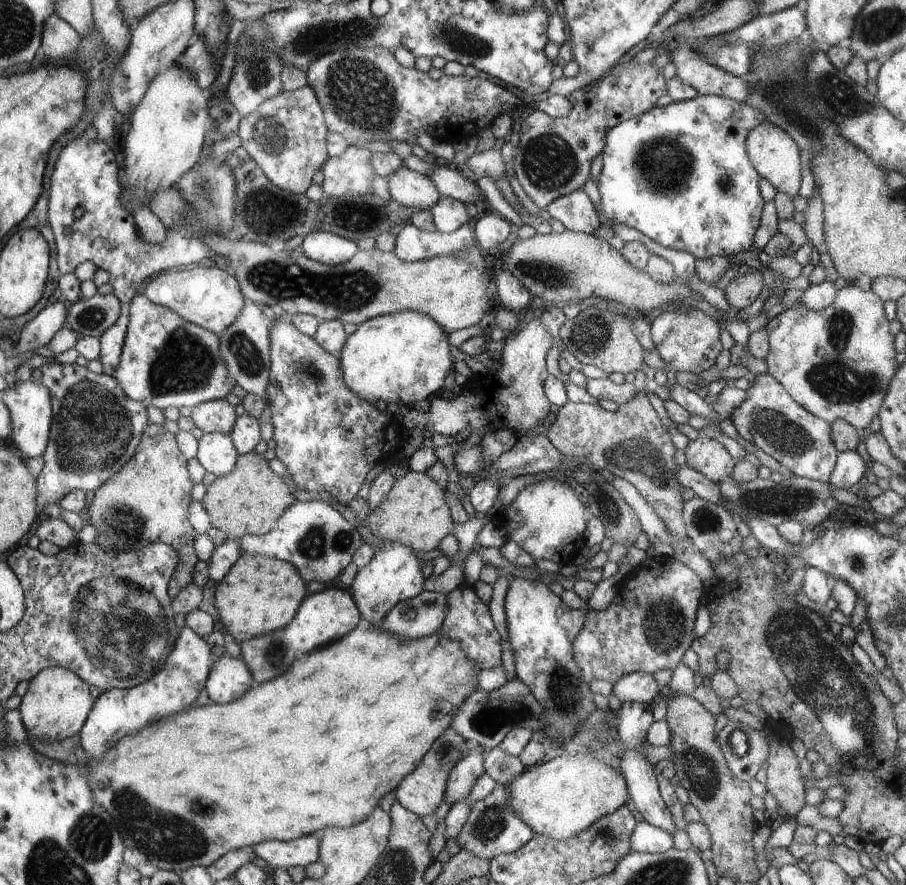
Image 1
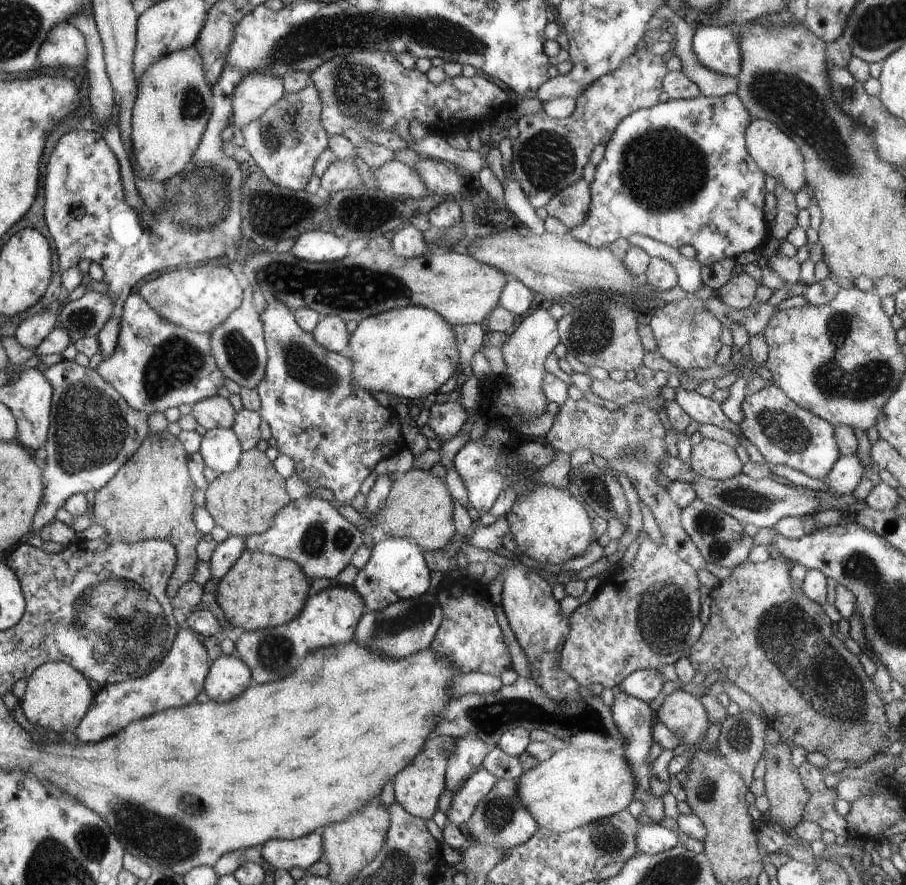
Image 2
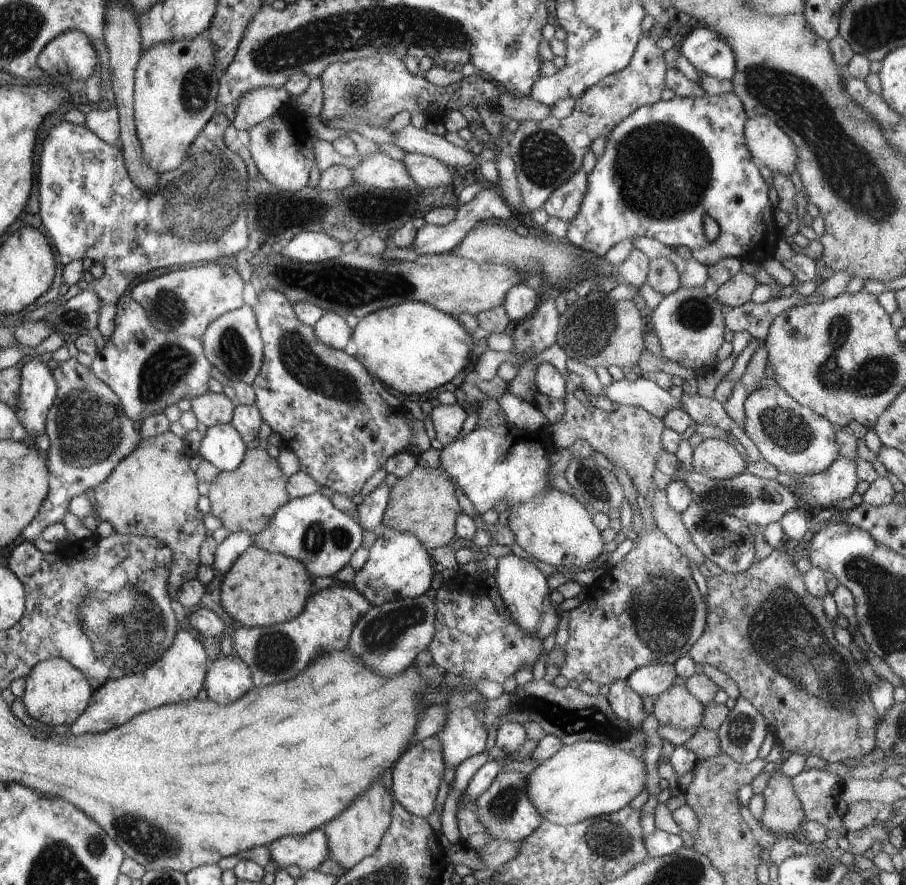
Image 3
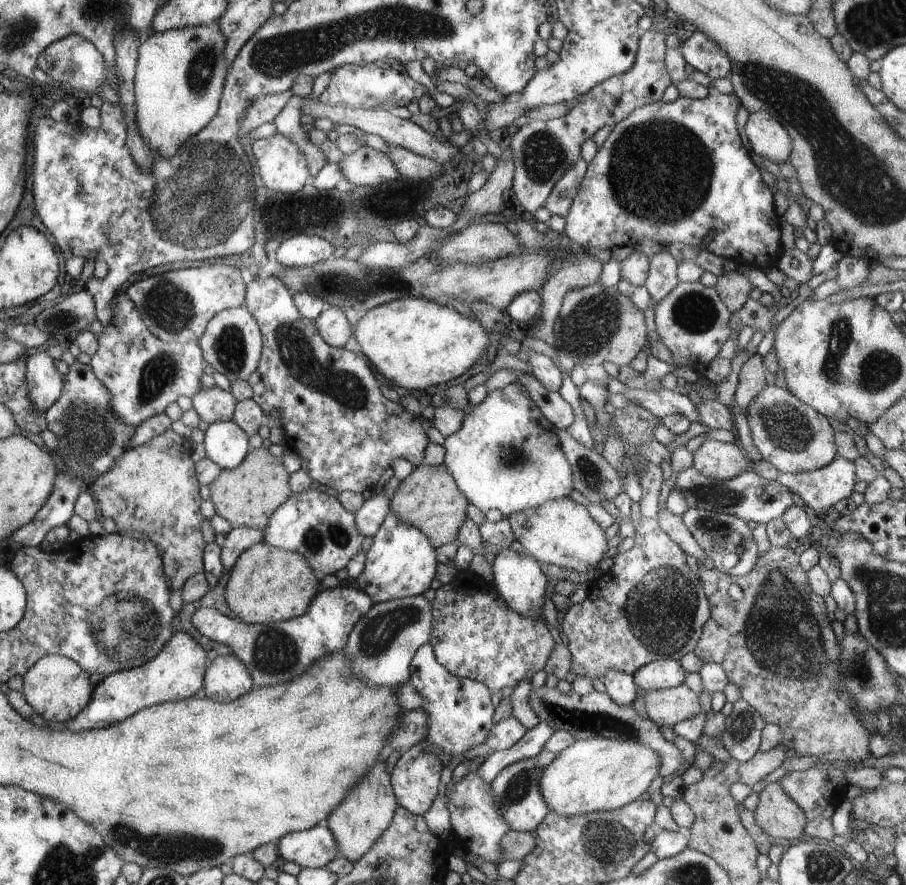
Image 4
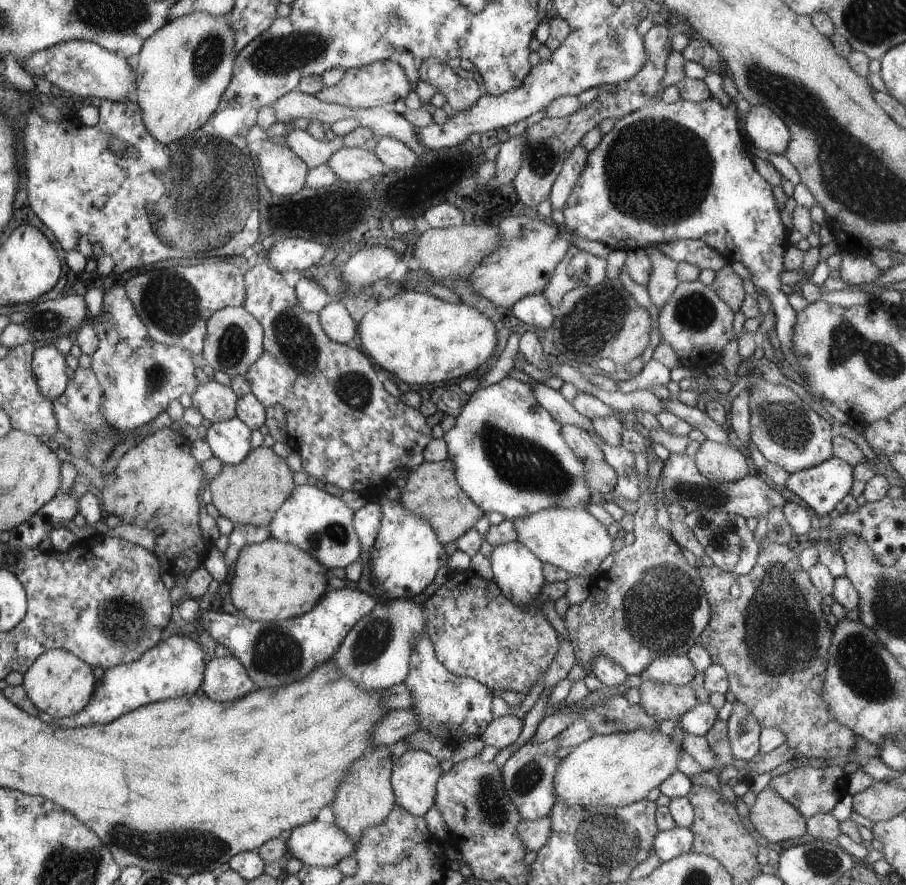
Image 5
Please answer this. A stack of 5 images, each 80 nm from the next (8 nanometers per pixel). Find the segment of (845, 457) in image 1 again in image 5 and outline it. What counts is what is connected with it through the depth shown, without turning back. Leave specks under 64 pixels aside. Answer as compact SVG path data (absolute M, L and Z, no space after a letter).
M833 456L818 466L793 472L784 490L802 498L824 522L835 514L836 504L850 494L854 481L853 466Z

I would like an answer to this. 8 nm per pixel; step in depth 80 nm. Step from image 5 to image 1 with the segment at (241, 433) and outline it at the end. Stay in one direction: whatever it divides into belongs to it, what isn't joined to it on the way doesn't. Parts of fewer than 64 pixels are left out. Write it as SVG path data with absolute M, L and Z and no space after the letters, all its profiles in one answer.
M204 433L195 457L208 472L225 477L232 472L239 456L229 435Z

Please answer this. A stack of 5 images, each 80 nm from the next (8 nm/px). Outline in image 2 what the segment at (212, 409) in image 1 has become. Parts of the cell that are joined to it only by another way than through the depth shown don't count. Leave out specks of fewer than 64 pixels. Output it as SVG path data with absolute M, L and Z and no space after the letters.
M220 395L194 403L191 408L190 414L207 431L215 428L230 429L236 414L230 401Z

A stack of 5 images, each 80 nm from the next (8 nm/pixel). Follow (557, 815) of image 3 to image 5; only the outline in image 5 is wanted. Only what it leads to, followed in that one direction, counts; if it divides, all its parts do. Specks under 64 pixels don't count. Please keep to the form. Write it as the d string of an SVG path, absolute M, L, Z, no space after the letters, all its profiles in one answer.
M659 724L652 731L639 728L592 736L576 745L559 762L553 780L556 803L582 808L623 807L646 799L651 790L677 770L678 750L682 748L679 744L673 740L672 734L662 734Z

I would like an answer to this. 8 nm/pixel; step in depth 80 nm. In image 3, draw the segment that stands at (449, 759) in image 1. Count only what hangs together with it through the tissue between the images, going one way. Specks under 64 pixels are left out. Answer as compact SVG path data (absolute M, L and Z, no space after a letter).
M438 735L425 738L410 745L407 752L393 766L392 794L395 794L396 800L402 806L407 807L417 817L426 818L434 811L434 800L442 784L444 768L447 767L444 766L445 760L442 760L442 745Z

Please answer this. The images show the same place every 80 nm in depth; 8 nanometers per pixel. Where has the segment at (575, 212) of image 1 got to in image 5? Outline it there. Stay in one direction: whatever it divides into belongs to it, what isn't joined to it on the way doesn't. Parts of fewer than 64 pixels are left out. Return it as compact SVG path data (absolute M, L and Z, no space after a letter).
M580 144L574 148L570 156L566 159L558 178L554 181L551 188L549 199L553 210L563 211L565 209L566 201L569 199L573 187L576 186L586 166L587 156L588 153Z

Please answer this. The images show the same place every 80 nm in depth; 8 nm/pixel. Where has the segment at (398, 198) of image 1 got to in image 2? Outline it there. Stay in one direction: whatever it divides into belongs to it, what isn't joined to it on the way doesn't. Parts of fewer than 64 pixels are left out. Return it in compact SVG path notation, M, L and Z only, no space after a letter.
M388 161L376 171L371 171L378 180L378 189L392 198L413 198L421 201L430 194L423 178L419 177L413 168L400 161Z

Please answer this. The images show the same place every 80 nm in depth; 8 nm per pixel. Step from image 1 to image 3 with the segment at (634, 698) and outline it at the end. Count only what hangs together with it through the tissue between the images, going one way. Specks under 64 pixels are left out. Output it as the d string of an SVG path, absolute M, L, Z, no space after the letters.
M652 663L637 668L625 681L641 697L652 696L658 698L660 693L674 685L675 676L677 676L677 672L673 665Z

